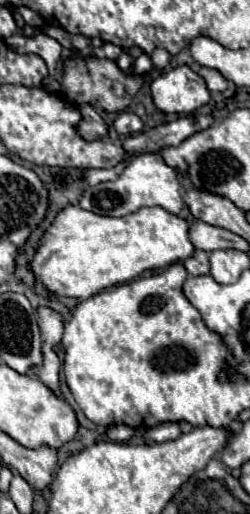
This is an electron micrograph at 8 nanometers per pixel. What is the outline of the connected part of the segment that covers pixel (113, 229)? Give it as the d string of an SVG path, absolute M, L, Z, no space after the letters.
M69 205L55 217L53 225L47 229L45 239L35 253L31 267L39 281L53 293L87 299L107 287L127 283L139 277L143 271L161 269L175 261L183 261L191 257L191 253L195 253L195 247L189 241L189 223L179 215L167 213L167 209L163 207L141 207L137 213L125 217L101 217L81 207Z

